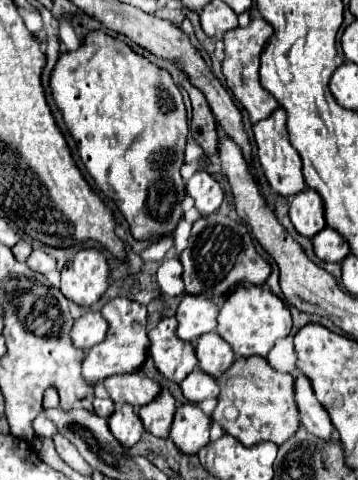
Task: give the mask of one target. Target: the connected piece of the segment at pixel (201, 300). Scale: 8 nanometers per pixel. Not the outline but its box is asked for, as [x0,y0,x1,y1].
[176,294,218,342]

